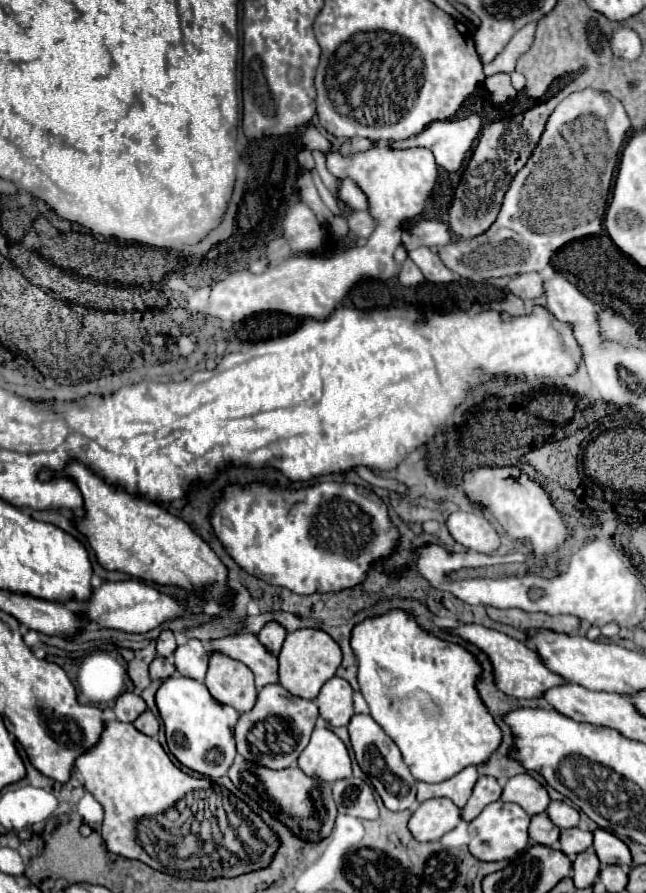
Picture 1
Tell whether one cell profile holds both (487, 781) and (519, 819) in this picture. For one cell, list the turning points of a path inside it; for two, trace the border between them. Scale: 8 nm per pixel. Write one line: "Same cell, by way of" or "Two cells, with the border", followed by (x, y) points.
Two cells, with the border (468, 823), (477, 818), (489, 804), (501, 799)

